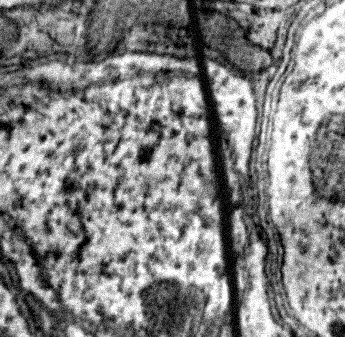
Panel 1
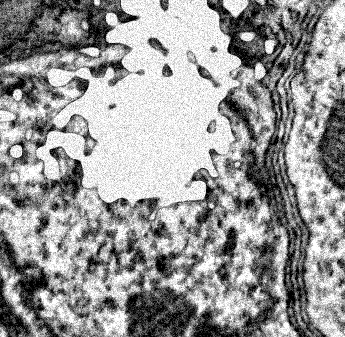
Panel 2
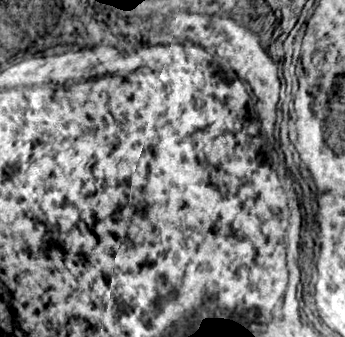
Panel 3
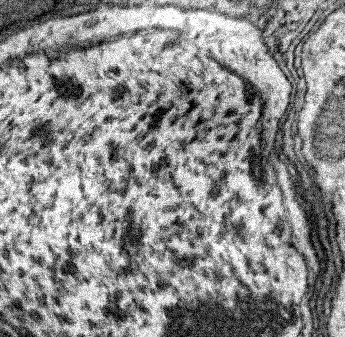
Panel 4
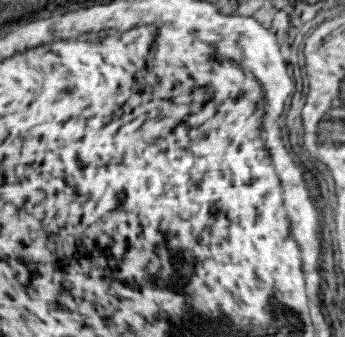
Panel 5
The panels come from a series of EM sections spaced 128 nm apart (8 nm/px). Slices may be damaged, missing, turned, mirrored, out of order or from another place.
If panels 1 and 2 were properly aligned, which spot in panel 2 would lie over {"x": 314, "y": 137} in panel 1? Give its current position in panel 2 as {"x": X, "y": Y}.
{"x": 329, "y": 135}

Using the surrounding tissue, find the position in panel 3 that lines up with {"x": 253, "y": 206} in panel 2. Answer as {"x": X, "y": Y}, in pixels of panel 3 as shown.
{"x": 256, "y": 188}

